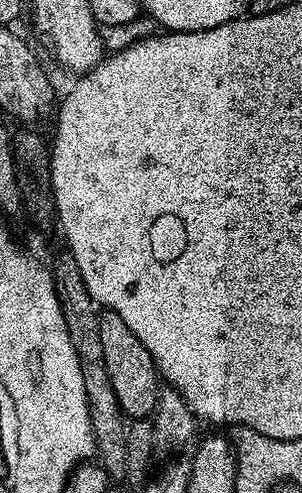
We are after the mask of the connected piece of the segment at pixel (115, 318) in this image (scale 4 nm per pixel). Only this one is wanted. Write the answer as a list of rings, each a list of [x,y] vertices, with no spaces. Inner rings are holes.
[[[107,311],[100,314],[98,335],[102,335],[102,359],[106,363],[106,371],[110,374],[110,383],[114,383],[114,395],[118,395],[120,410],[124,412],[125,418],[151,418],[156,412],[156,400],[162,385],[158,380],[156,364],[152,361],[150,351],[146,351],[146,347],[142,347],[141,341],[138,340],[138,335],[134,335],[134,331],[130,331],[130,327],[126,327],[126,322],[120,316]]]

